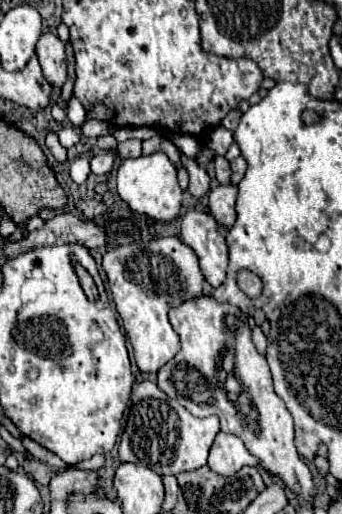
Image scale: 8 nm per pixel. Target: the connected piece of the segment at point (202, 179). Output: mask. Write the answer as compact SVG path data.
M182 157L182 163L190 175L190 185L188 185L188 193L196 199L200 199L204 193L208 193L210 189L210 177L206 173L206 169L202 169L196 159L190 157Z

